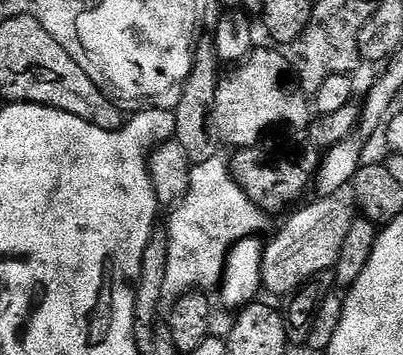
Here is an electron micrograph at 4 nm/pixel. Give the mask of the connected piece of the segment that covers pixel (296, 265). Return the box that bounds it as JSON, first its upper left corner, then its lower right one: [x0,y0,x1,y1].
[262,198,354,298]

